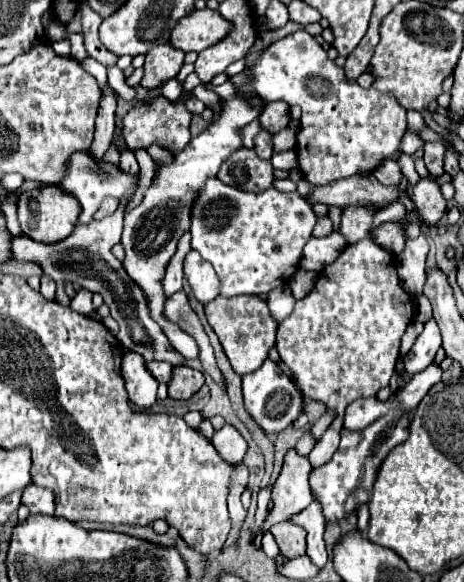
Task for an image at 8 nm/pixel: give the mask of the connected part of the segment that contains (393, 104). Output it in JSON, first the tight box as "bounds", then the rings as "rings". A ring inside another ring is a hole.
{"bounds":[230,31,406,185],"rings":[[[296,31],[296,33],[292,33],[292,35],[286,35],[284,39],[274,41],[270,47],[266,47],[266,49],[258,55],[254,67],[252,67],[248,73],[242,71],[242,73],[234,75],[230,81],[232,81],[234,85],[238,85],[238,87],[240,87],[240,85],[250,85],[250,87],[252,87],[262,99],[266,99],[266,101],[284,101],[284,103],[288,103],[288,105],[298,105],[298,107],[302,109],[302,129],[298,131],[298,149],[296,149],[296,153],[298,153],[298,167],[302,169],[304,179],[310,181],[312,185],[326,185],[326,183],[330,183],[330,181],[344,179],[344,177],[352,177],[352,175],[358,175],[358,173],[368,173],[368,171],[372,173],[384,159],[392,157],[394,153],[400,153],[400,143],[402,143],[402,137],[404,137],[404,133],[406,133],[406,111],[404,111],[404,107],[402,107],[392,95],[378,95],[378,91],[360,89],[358,83],[352,83],[352,85],[350,85],[350,83],[346,81],[346,77],[344,77],[342,67],[336,67],[334,61],[330,61],[330,59],[326,57],[324,47],[322,47],[310,33],[306,33],[306,31]]]}

